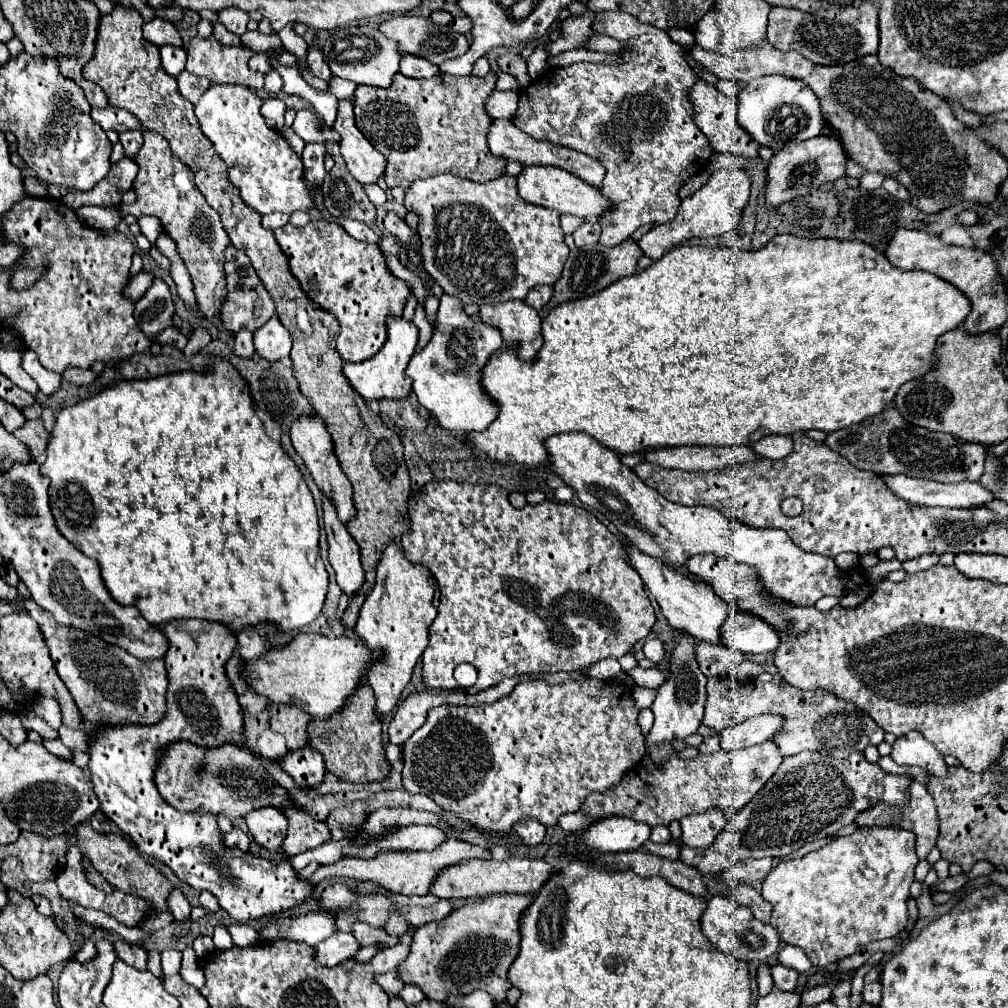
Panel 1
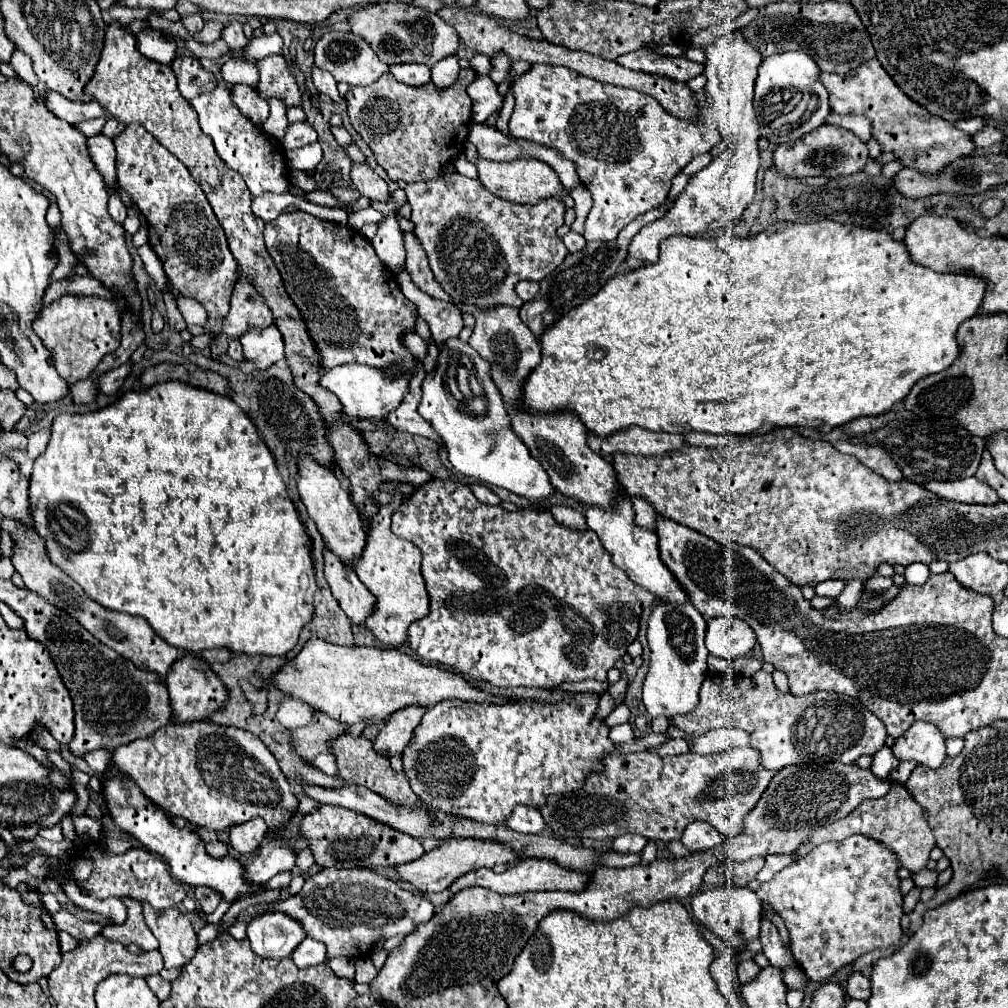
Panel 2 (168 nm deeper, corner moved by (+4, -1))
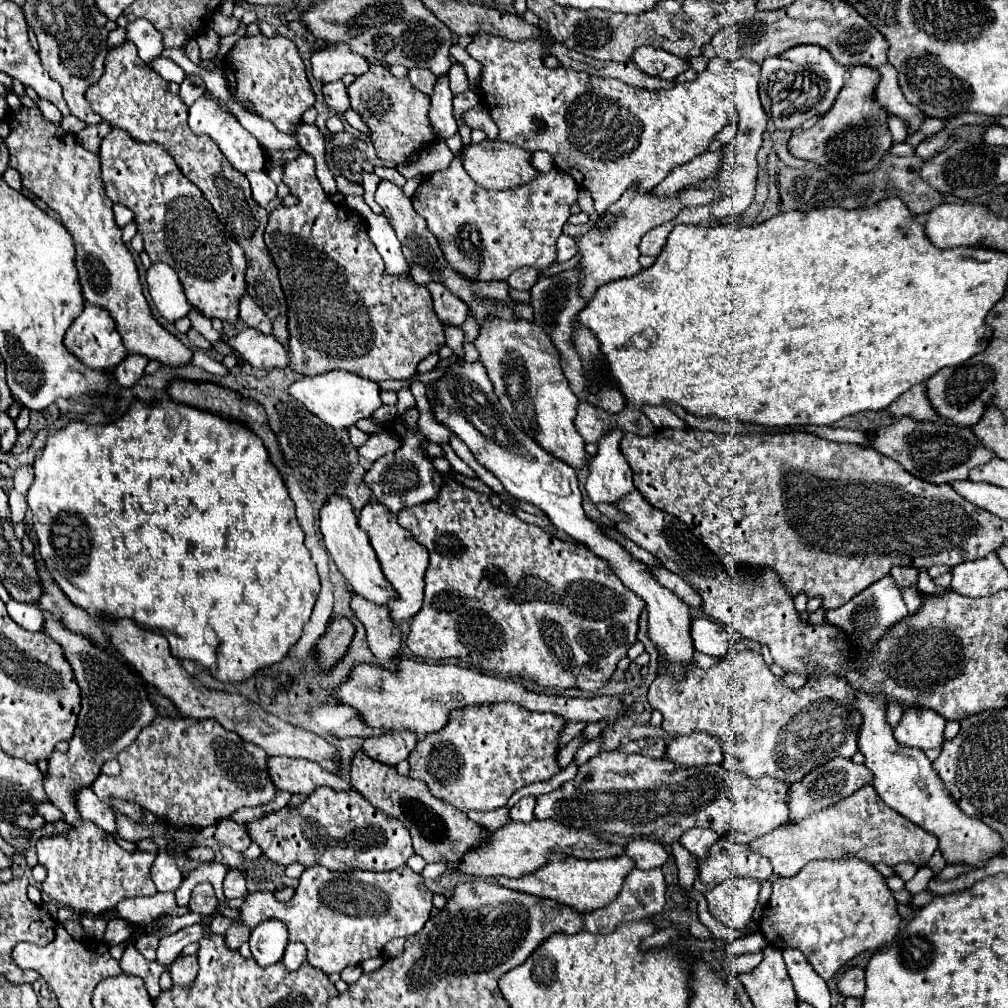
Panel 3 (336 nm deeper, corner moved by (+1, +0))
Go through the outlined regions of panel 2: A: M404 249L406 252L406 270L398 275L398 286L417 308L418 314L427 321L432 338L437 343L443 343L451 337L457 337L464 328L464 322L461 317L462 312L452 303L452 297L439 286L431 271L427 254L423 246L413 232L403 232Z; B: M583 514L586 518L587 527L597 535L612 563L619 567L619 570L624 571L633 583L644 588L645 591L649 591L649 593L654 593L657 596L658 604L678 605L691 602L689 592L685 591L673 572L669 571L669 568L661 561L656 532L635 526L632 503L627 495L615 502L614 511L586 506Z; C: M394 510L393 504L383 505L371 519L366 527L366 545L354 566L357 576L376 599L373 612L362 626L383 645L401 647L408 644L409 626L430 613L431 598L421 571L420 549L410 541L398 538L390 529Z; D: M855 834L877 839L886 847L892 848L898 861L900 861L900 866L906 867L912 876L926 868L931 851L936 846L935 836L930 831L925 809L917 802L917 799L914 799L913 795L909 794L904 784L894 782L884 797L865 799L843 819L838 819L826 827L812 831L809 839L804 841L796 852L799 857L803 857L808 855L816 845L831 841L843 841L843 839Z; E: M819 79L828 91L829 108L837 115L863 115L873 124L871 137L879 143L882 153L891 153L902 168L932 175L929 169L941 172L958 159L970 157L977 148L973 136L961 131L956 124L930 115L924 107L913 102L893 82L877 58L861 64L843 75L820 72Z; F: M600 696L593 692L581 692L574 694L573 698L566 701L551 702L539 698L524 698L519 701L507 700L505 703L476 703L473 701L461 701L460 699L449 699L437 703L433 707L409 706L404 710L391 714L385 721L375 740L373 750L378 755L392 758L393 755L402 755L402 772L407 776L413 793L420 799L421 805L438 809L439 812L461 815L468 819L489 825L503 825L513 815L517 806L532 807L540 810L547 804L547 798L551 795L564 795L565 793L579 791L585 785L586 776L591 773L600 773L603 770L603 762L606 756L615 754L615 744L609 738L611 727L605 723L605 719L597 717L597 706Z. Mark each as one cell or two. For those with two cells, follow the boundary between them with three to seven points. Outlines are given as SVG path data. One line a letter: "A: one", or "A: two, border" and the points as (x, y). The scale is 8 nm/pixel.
A: two, border (406, 269), (410, 278), (427, 294), (451, 302)
B: one
C: one
D: one
E: one
F: two, border (427, 708), (412, 731), (401, 753)

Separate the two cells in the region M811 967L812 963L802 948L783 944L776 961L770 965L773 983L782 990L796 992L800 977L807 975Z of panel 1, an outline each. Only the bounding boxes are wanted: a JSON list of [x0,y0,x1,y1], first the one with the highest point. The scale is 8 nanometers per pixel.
[[776,945,812,975],[770,961,801,992]]

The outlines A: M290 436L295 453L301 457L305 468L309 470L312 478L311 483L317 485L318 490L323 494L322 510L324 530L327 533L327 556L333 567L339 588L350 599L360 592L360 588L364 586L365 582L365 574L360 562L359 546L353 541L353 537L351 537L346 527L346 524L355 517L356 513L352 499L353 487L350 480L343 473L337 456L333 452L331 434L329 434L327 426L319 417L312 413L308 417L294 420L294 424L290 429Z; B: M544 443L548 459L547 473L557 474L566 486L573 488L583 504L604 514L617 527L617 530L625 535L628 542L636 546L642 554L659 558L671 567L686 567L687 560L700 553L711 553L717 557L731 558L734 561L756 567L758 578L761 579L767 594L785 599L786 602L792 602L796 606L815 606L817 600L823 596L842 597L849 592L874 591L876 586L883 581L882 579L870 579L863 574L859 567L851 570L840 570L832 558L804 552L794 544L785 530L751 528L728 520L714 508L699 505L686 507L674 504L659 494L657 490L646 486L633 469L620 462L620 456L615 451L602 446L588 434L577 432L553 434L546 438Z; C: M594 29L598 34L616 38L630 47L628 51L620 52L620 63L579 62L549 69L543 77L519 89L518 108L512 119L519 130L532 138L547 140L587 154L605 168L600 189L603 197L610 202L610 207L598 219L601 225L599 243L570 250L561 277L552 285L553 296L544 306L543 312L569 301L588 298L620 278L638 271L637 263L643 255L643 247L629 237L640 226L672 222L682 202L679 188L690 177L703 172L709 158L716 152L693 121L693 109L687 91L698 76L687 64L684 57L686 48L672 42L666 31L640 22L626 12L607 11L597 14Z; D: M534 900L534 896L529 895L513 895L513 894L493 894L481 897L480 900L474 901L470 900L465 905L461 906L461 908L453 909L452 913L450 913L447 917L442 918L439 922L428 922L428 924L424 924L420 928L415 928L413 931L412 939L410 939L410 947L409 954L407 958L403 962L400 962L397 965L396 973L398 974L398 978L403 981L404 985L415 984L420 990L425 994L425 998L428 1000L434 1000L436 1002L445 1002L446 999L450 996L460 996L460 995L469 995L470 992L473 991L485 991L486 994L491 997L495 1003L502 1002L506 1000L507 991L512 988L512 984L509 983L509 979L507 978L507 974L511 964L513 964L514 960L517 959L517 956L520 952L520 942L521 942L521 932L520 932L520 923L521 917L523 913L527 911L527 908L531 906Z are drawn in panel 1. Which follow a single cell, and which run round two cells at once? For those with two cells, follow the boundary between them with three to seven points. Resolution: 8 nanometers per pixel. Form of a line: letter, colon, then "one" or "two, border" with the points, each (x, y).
A: two, border (324, 498), (332, 504), (336, 516), (345, 525)
B: one
C: two, border (628, 239), (611, 246), (599, 243)
D: one

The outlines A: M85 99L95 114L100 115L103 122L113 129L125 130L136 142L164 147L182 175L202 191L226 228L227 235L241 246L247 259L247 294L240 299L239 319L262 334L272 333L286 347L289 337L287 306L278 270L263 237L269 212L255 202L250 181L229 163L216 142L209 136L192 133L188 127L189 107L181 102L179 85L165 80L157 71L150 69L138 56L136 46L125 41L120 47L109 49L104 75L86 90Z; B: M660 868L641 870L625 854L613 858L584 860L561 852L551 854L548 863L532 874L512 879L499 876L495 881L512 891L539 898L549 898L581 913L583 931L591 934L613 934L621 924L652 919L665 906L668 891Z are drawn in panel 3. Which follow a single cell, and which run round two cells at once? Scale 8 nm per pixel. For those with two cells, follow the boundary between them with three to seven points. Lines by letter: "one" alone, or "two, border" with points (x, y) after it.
A: two, border (247, 294), (271, 321), (272, 332)
B: two, border (636, 867), (626, 876), (622, 889), (614, 899), (601, 907), (581, 913)

